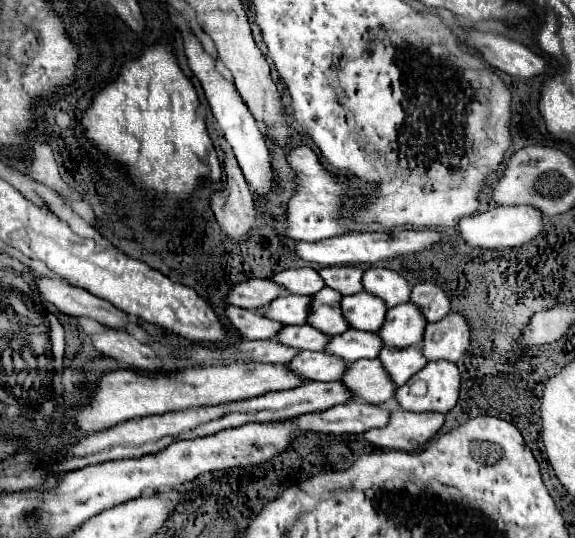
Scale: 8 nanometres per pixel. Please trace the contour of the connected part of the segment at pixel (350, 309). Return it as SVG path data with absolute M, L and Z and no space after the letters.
M357 293L341 299L341 311L351 329L377 333L385 321L387 307L379 297L371 297L371 293Z

